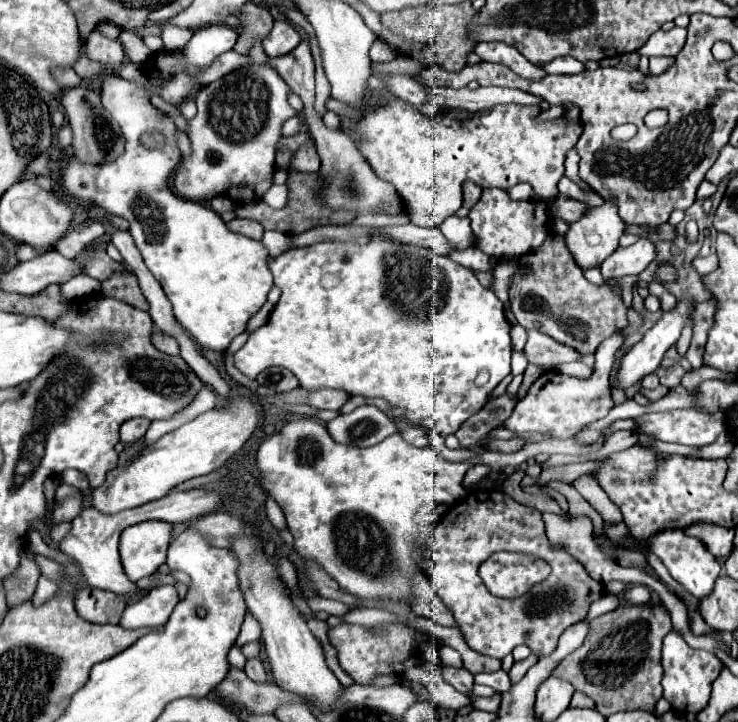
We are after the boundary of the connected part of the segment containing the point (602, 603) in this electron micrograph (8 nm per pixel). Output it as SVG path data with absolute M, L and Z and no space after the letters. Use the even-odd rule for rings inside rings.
M601 596L599 600L595 600L595 602L591 604L589 614L587 614L587 620L593 620L593 618L597 618L597 616L601 616L601 614L607 614L607 612L615 610L617 606L619 606L617 596Z

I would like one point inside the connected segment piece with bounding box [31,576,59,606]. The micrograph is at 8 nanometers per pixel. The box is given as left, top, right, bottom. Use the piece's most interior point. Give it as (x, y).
(47, 588)

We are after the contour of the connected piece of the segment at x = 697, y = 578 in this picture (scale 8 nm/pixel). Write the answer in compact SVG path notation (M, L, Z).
M667 528L667 530L661 530L661 532L653 534L651 536L651 552L661 558L661 562L667 566L669 574L681 586L685 586L685 590L691 592L695 598L705 598L713 590L715 580L719 578L721 566L719 566L717 558L713 554L707 554L707 548L703 546L703 542L699 538L687 536L685 530Z

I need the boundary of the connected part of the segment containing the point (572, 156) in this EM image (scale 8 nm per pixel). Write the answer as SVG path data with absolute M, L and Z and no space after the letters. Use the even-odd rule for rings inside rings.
M571 150L571 152L567 154L567 160L565 160L565 176L567 176L567 178L571 178L575 184L579 184L579 188L593 192L593 190L591 190L591 186L589 186L589 184L585 184L585 182L577 176L577 164L579 164L579 156L577 156L577 152L575 152L575 150Z

